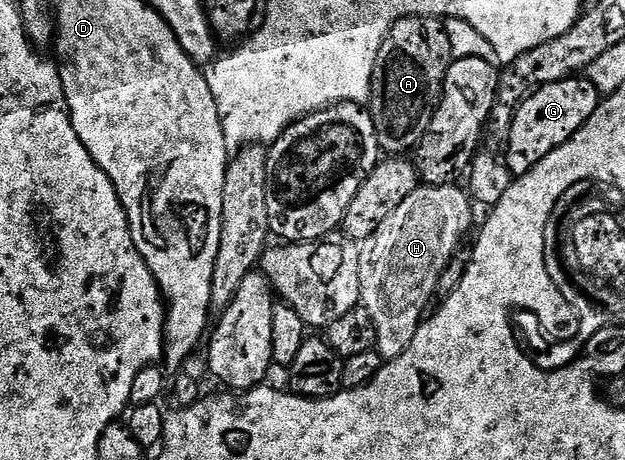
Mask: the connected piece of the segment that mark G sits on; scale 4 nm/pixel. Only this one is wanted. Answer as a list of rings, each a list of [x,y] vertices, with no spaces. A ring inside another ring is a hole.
[[[586,75],[566,77],[563,81],[541,85],[514,110],[514,118],[510,121],[510,135],[504,142],[507,169],[515,178],[532,171],[532,167],[536,167],[536,163],[540,163],[544,155],[556,151],[556,147],[572,139],[572,135],[576,135],[576,131],[580,131],[580,127],[588,123],[599,104],[599,91]]]

